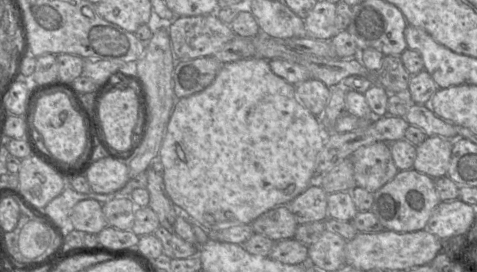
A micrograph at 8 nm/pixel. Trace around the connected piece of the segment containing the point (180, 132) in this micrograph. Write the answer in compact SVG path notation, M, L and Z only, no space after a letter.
M253 57L224 64L213 82L204 90L176 100L159 150L158 161L165 189L172 203L185 209L208 233L210 229L251 224L268 210L288 205L316 180L316 161L324 142L325 132L320 118L302 105L296 96L295 86L276 75L267 60Z

